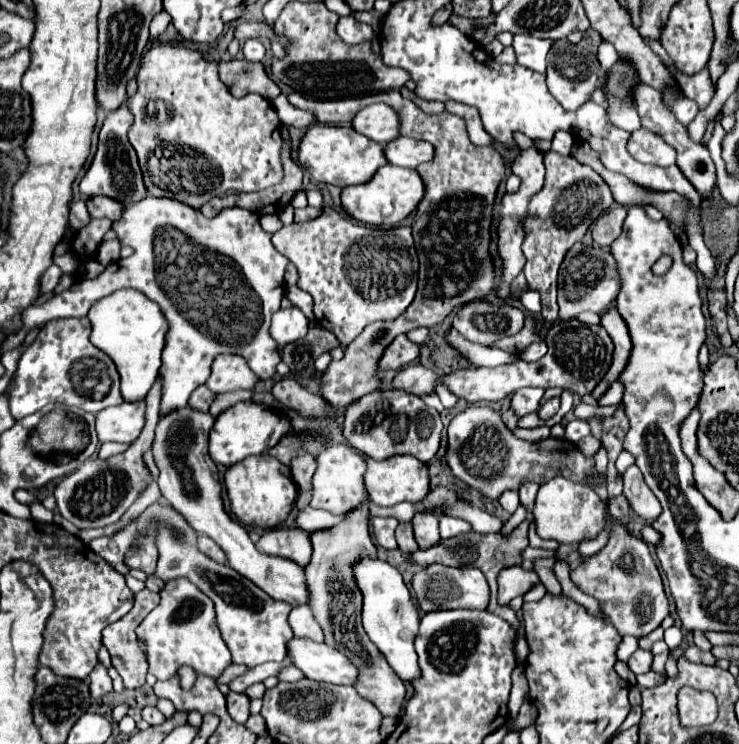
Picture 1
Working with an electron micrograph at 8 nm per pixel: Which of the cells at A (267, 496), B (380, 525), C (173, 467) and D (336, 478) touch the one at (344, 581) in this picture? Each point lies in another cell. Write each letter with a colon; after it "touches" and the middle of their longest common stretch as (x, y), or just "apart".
A: apart
B: touches (371, 533)
C: touches (305, 585)
D: touches (355, 506)

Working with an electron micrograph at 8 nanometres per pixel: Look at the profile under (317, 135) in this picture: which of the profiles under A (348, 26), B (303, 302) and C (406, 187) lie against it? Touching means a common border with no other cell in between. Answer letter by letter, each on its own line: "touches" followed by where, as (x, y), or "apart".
A: apart
B: apart
C: touches (369, 180)

